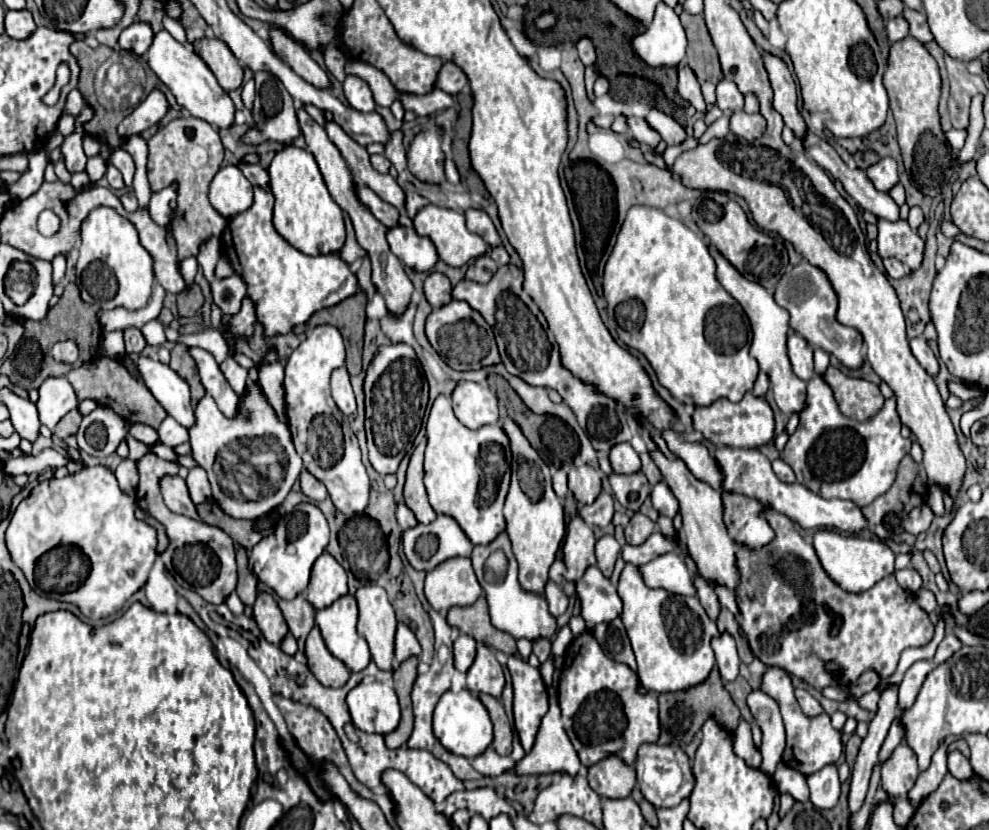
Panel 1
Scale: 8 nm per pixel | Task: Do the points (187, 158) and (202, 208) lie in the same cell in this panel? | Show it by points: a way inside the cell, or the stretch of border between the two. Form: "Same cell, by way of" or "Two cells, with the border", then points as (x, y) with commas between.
Same cell, by way of (191, 183)

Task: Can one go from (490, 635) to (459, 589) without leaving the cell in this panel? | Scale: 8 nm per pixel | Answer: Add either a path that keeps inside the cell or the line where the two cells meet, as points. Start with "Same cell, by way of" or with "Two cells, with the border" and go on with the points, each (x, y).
Two cells, with the border (445, 614), (455, 606), (463, 607), (474, 604), (483, 594)

